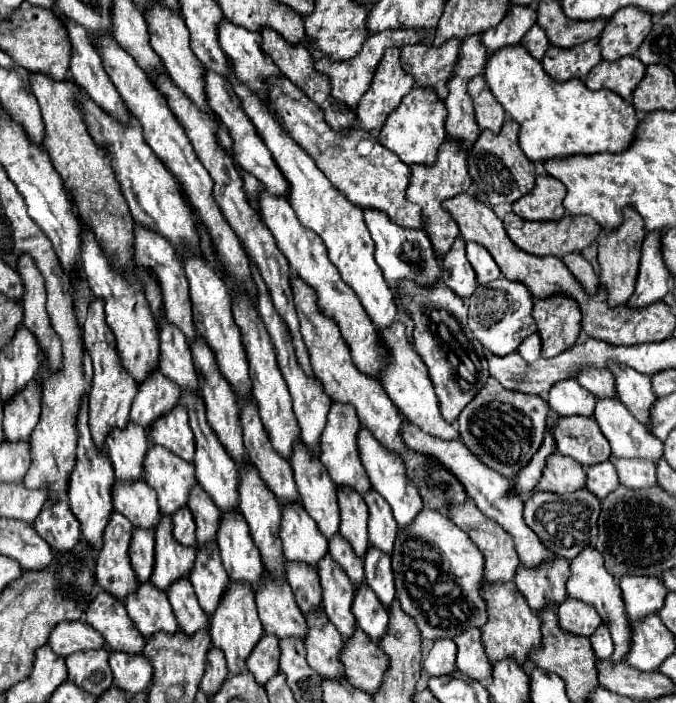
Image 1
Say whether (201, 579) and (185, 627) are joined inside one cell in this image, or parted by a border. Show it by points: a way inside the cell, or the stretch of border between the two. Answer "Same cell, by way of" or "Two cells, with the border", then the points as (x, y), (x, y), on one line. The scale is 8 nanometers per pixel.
Two cells, with the border (189, 578), (194, 586), (195, 596), (198, 598), (200, 607), (211, 618)

